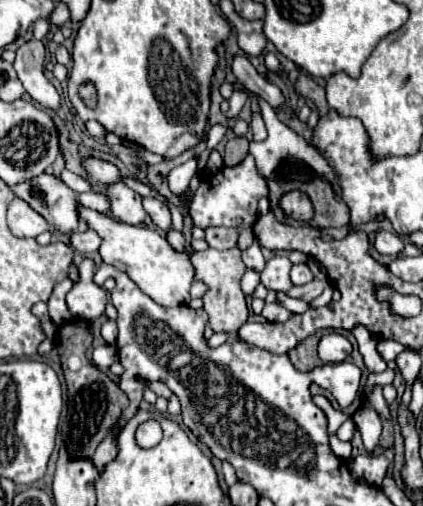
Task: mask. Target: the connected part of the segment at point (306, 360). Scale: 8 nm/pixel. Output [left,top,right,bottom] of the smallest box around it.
[289,330,325,372]

